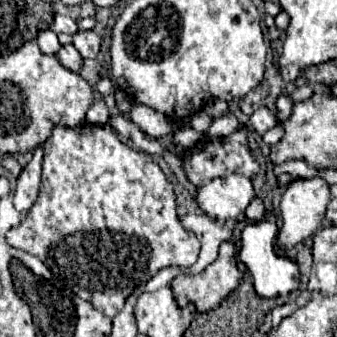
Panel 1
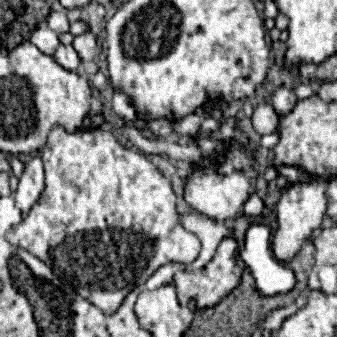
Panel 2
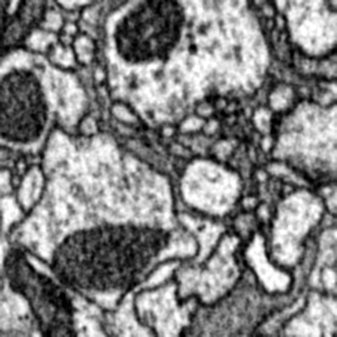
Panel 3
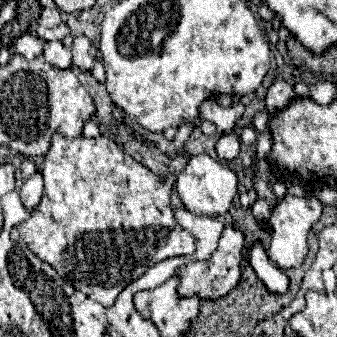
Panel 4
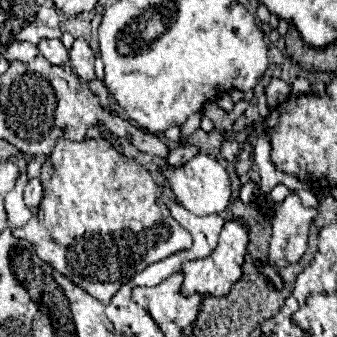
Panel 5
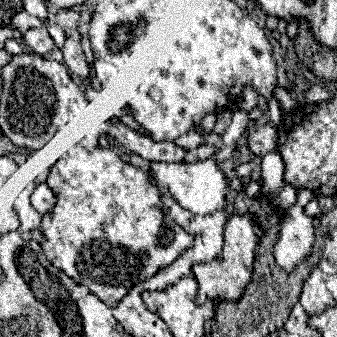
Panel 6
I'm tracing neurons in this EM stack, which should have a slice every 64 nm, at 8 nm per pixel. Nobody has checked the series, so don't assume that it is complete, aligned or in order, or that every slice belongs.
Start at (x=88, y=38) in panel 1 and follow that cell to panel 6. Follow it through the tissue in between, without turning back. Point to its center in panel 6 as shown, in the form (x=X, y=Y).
(x=74, y=57)

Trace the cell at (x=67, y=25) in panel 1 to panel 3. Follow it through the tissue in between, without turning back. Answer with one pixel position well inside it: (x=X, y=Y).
(x=52, y=21)

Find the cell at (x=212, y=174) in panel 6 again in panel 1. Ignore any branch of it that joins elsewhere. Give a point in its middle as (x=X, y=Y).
(x=222, y=199)

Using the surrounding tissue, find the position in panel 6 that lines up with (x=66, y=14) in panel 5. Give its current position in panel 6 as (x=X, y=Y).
(x=57, y=7)

